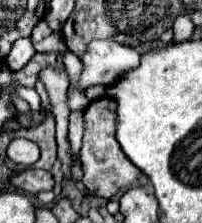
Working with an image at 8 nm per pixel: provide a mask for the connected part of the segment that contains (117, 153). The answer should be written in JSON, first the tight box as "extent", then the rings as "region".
{"extent":[79,97,149,199],"region":[[[109,97],[97,99],[85,109],[85,135],[83,135],[83,147],[79,151],[79,159],[85,171],[83,183],[91,191],[91,195],[99,195],[105,199],[111,199],[117,193],[123,193],[133,187],[143,187],[149,181],[145,179],[145,175],[141,175],[141,171],[137,171],[137,167],[133,167],[133,163],[129,163],[129,159],[125,159],[125,155],[121,155],[121,147],[117,147],[115,139],[115,129],[117,129],[117,117],[113,99]]]}

